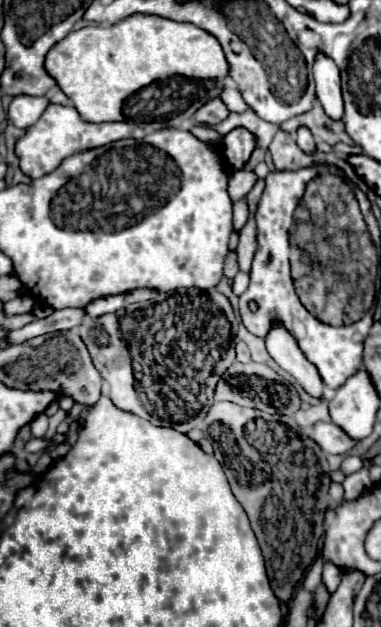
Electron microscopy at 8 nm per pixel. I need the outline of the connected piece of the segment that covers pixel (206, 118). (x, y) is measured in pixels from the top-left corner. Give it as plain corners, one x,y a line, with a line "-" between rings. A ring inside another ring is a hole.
210,99
208,103
204,103
204,105
200,107
200,111
196,111
194,119
200,121
200,123
216,125
216,123
220,123
222,119
226,119
228,113
230,113
228,107
226,107
220,99

